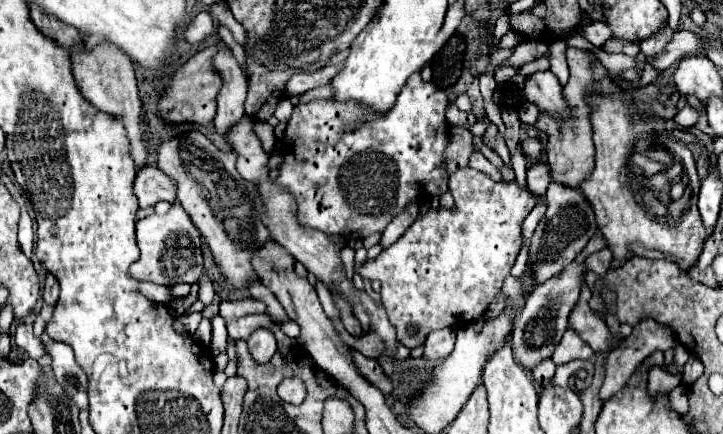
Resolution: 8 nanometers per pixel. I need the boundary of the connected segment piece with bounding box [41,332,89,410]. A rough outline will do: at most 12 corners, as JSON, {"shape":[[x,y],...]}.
{"shape":[[41,336],[65,394],[87,410],[87,374],[67,344]]}

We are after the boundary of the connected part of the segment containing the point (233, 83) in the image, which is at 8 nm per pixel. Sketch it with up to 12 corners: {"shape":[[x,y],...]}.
{"shape":[[217,52],[223,76],[215,124],[221,136],[245,116],[247,78],[231,52]]}

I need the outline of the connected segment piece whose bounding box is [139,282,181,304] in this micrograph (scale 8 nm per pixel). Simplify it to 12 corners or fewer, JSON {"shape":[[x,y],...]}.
{"shape":[[141,282],[139,290],[151,300],[173,304],[181,300],[171,288]]}

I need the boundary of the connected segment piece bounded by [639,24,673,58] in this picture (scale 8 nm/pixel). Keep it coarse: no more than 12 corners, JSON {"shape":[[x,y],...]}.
{"shape":[[669,26],[639,44],[645,58],[663,52],[673,38]]}

